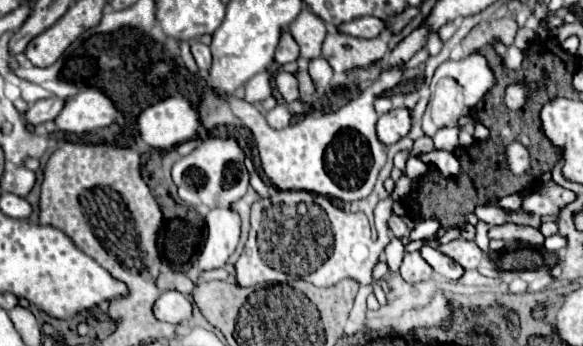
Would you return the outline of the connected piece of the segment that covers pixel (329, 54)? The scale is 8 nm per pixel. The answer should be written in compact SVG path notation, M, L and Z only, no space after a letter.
M340 31L328 33L322 47L322 57L330 63L334 73L346 73L354 67L368 67L382 59L388 51L384 39L358 39Z

